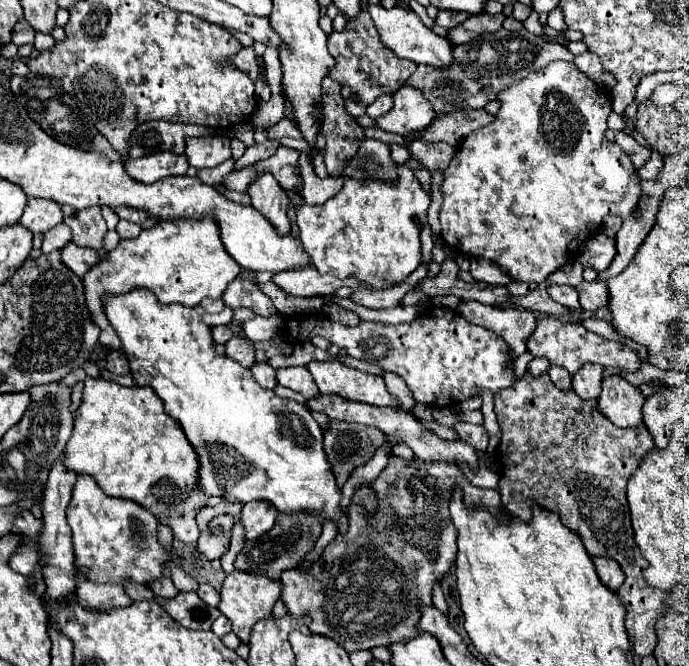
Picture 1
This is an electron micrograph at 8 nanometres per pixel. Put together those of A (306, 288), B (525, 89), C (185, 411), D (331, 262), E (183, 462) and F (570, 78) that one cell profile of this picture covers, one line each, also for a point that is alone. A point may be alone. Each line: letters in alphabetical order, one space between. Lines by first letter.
A
B F
C
D
E

